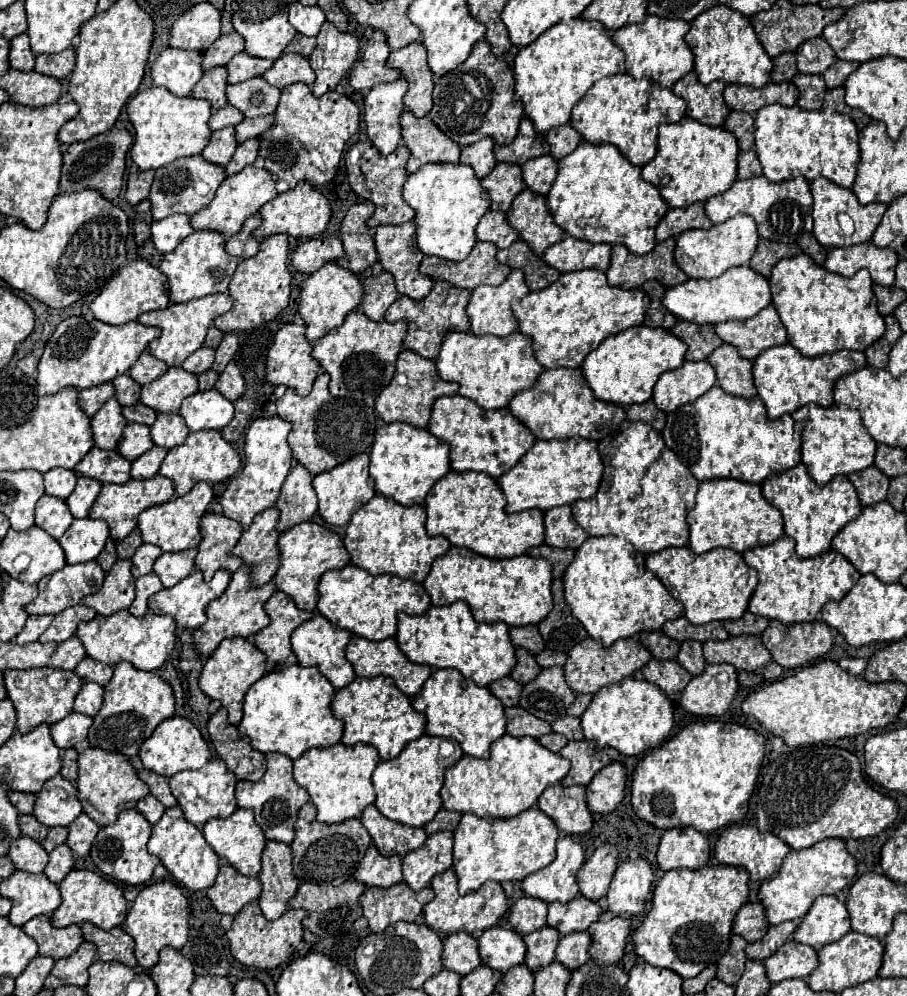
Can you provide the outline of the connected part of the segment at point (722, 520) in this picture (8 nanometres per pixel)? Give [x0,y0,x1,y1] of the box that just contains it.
[688,479,784,553]

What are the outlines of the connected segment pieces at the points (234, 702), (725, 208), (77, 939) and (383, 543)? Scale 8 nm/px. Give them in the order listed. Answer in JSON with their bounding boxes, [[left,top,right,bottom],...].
[[200,637,266,725],[706,177,812,243],[24,915,82,961],[344,495,452,583]]

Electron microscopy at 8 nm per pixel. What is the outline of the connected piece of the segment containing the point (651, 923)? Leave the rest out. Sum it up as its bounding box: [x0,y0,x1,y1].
[634,865,748,979]

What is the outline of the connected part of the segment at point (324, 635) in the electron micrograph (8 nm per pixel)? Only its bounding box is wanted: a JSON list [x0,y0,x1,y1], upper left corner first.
[292,615,356,689]

